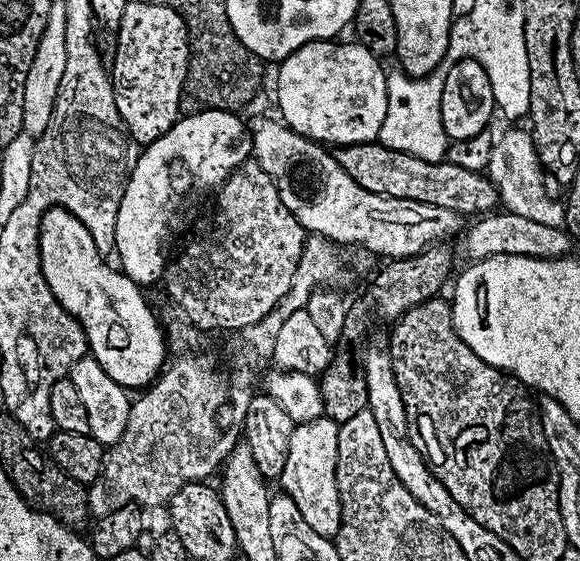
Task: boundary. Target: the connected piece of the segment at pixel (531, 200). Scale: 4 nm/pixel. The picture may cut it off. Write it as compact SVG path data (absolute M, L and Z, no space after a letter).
M530 130L505 132L491 147L485 174L497 189L500 204L506 210L517 213L517 217L529 217L529 221L538 221L541 225L564 226L564 204L551 200L551 191L547 188L548 180L543 168L539 166L537 149L531 140Z

